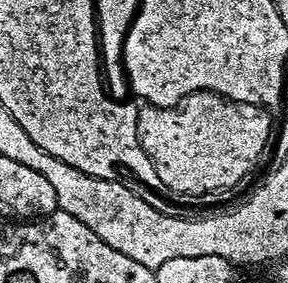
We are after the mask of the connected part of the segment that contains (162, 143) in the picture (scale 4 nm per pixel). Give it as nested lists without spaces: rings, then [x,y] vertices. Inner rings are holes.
[[[208,89],[187,94],[173,106],[156,106],[145,103],[135,111],[136,135],[142,152],[150,157],[151,164],[162,184],[182,195],[218,194],[234,187],[259,160],[268,140],[271,141],[271,114],[265,107],[232,102]]]

